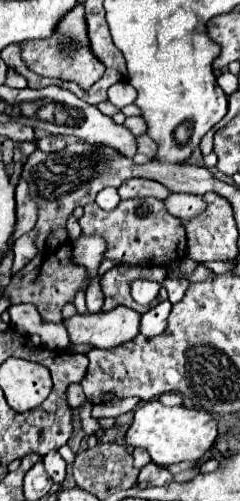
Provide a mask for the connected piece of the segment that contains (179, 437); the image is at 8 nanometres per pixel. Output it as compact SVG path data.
M150 400L136 410L134 422L126 432L126 442L134 448L146 448L152 456L152 462L158 466L170 466L178 462L196 462L212 448L216 436L216 420L210 416L210 412L186 406L168 408L158 400Z

